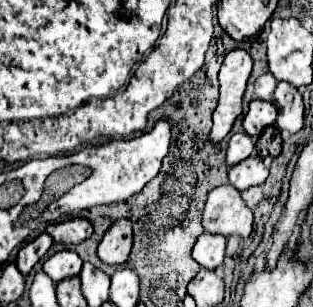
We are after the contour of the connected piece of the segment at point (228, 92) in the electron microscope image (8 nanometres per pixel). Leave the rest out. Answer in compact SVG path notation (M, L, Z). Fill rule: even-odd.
M232 49L226 53L220 69L220 103L214 111L214 125L210 131L210 141L218 143L228 135L232 123L242 111L242 95L246 81L252 71L252 57L246 49Z

